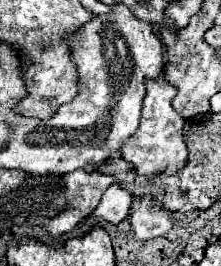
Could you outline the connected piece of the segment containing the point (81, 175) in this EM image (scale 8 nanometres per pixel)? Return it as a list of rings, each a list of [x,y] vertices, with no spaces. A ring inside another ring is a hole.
[[[74,170],[64,176],[64,186],[66,186],[66,200],[68,200],[68,210],[62,212],[60,216],[52,218],[46,224],[46,230],[52,236],[70,232],[82,218],[92,214],[106,192],[108,186],[116,182],[114,174],[104,174],[104,172],[86,172],[86,170]]]

